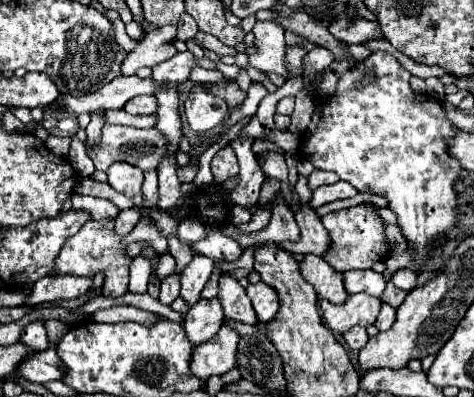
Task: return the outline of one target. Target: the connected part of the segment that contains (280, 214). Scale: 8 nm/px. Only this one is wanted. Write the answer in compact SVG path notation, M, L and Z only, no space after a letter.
M281 198L279 204L273 208L273 218L267 228L259 232L239 232L235 224L227 224L221 228L221 234L237 240L241 248L249 248L255 242L287 242L287 240L299 240L299 226L293 218L293 212L287 208L285 200Z

